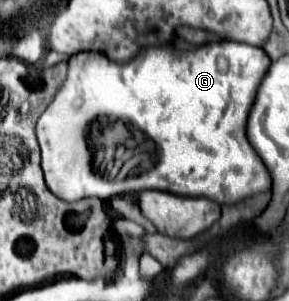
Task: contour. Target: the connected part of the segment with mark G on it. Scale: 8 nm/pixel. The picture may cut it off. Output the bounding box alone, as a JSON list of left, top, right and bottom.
[37,42,271,204]

